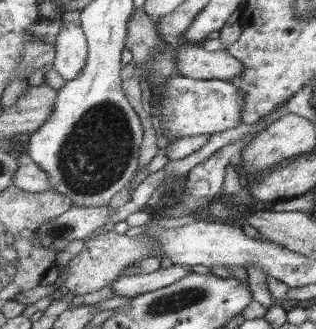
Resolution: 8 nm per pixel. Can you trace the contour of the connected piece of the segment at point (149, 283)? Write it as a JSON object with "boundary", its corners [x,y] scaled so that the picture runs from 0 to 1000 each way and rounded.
{"boundary":[[[522,802],[503,821],[462,833],[373,839],[351,857],[351,875],[373,903],[424,903],[453,891],[513,878],[554,854],[601,836],[601,805]]]}

